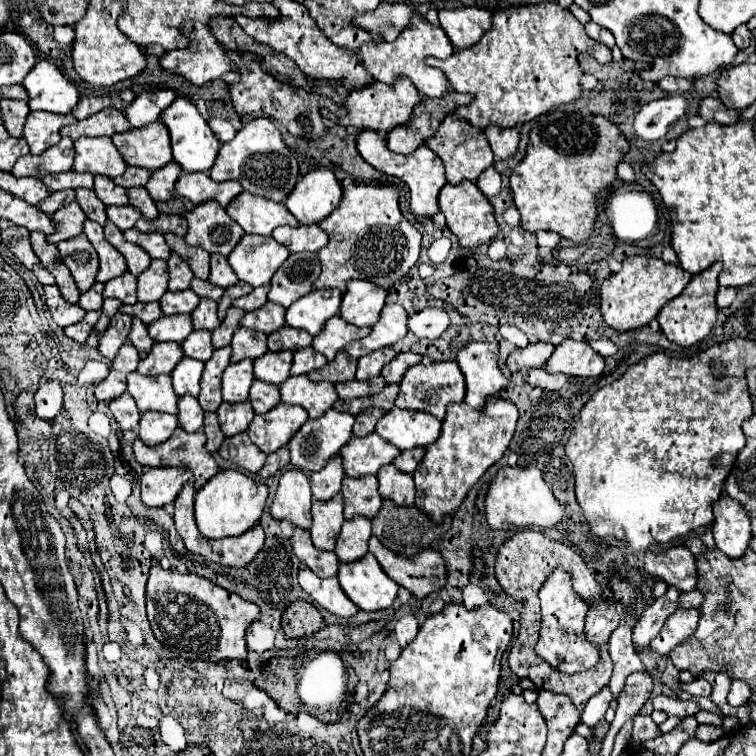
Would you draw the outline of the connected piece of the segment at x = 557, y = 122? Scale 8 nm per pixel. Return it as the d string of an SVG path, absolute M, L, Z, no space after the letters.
M549 111L531 121L529 145L523 161L513 169L511 193L525 231L555 231L573 243L591 237L597 217L595 195L617 177L615 167L629 151L625 135L605 117L573 111Z

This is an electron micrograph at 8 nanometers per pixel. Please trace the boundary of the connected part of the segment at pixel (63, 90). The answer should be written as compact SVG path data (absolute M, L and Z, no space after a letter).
M51 61L35 63L31 75L23 79L23 87L27 89L31 111L71 113L79 101L79 93L73 83Z

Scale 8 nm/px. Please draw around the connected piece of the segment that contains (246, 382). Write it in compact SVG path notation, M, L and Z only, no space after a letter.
M243 359L239 363L231 363L223 373L223 401L241 403L249 399L249 387L253 383L253 361Z

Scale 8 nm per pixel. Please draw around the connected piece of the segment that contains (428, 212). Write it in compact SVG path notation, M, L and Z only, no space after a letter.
M361 131L357 135L357 151L375 169L379 169L379 171L383 171L387 175L395 175L395 177L399 177L399 179L403 179L407 183L407 187L409 187L409 205L411 205L411 211L415 215L433 217L435 213L439 213L437 195L439 195L439 191L441 191L441 187L445 185L447 179L445 179L443 161L431 149L421 145L409 155L399 155L399 153L393 153L393 151L387 149L385 139L377 131Z

